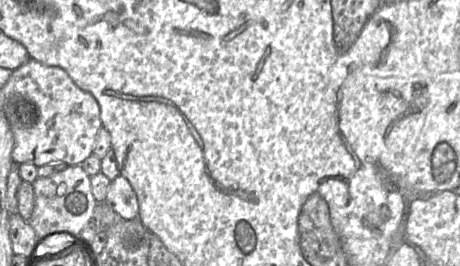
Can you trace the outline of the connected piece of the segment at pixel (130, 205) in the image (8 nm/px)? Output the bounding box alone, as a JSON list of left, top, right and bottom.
[105,175,139,220]

